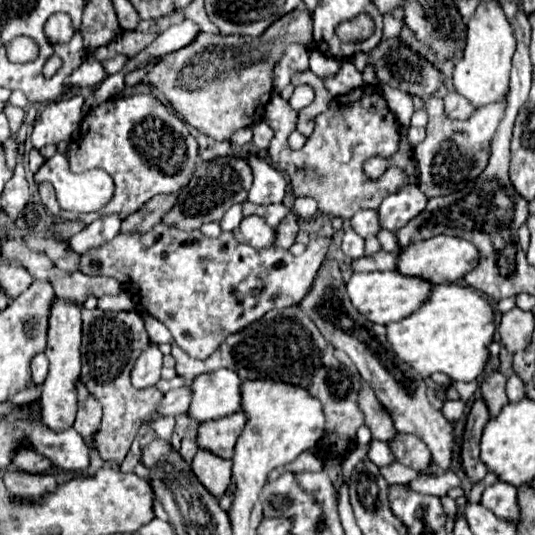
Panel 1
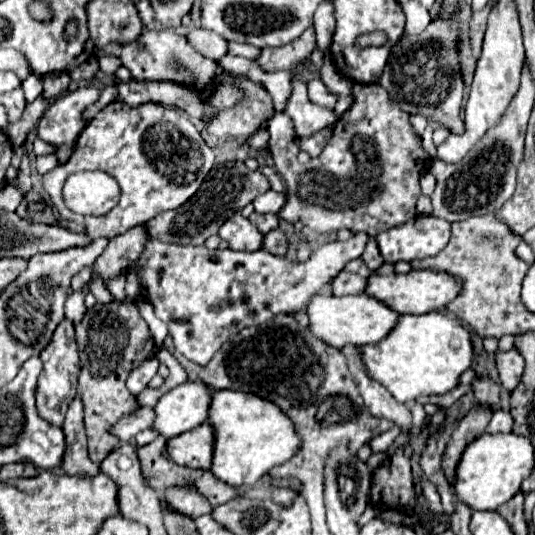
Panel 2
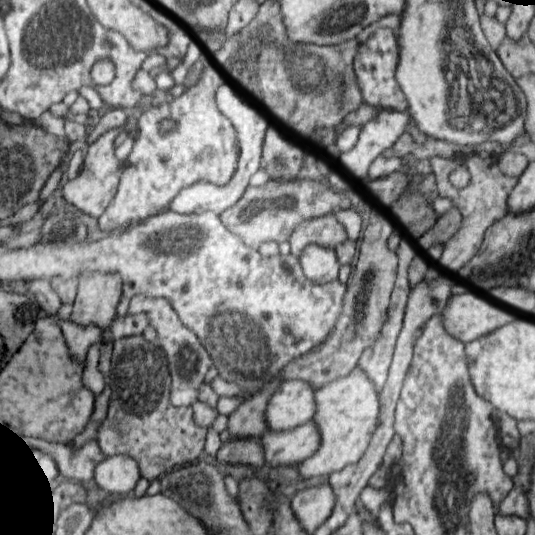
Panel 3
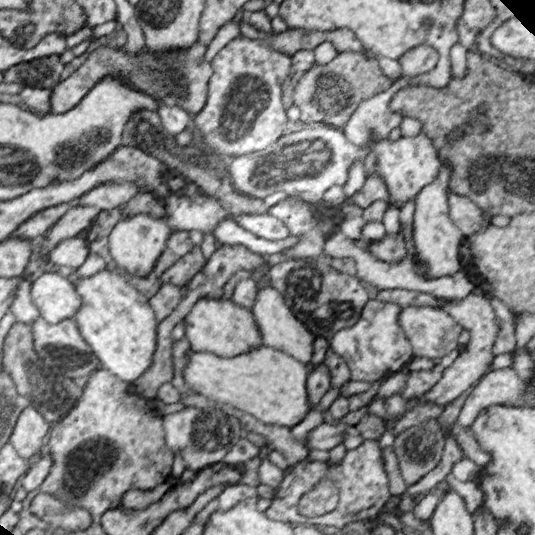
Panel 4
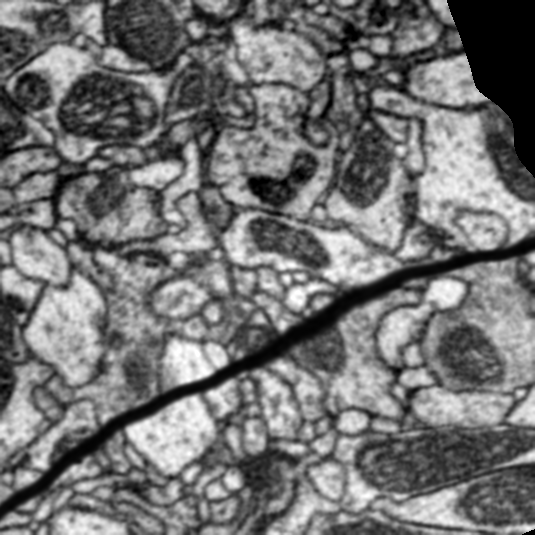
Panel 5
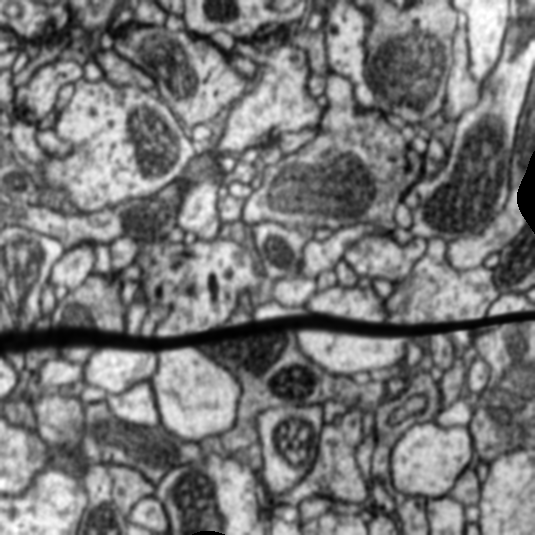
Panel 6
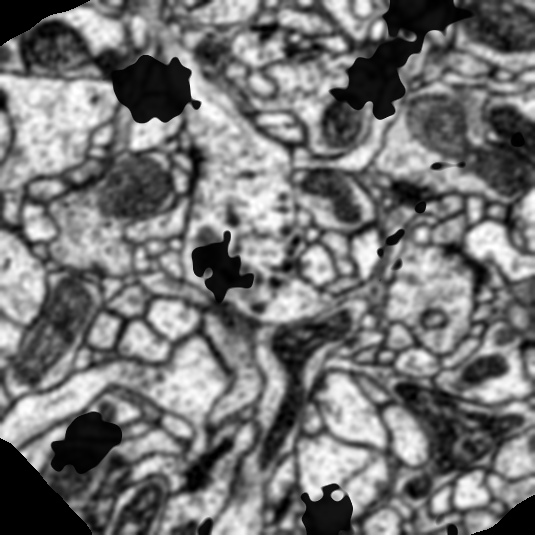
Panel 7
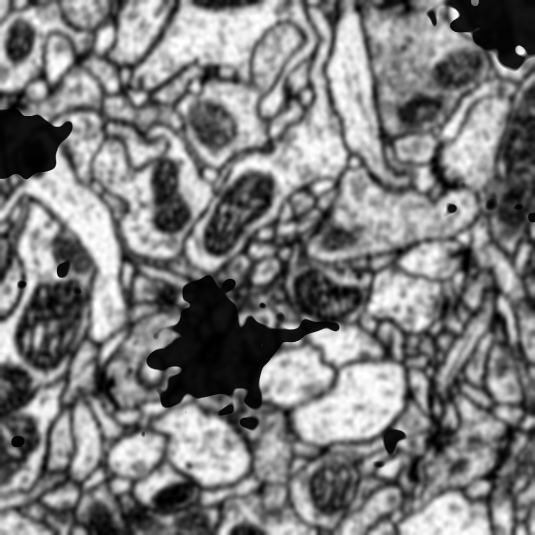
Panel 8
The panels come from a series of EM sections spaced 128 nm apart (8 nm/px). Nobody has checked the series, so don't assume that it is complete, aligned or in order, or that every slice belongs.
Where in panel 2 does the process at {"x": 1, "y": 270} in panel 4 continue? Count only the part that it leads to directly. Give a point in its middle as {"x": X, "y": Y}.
{"x": 57, "y": 386}

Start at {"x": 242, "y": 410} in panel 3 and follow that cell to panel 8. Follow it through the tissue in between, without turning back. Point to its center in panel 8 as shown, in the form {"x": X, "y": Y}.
{"x": 187, "y": 533}

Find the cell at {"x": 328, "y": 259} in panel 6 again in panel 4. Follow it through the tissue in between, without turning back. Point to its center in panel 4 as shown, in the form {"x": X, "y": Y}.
{"x": 432, "y": 334}

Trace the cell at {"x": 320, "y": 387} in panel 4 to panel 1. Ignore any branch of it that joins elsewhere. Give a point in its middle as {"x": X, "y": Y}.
{"x": 366, "y": 223}

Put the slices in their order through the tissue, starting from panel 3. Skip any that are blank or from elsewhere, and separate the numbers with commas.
3, 7, 1, 2, 6, 5, 8, 4

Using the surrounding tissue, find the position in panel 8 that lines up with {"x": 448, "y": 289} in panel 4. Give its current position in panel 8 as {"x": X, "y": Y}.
{"x": 434, "y": 215}

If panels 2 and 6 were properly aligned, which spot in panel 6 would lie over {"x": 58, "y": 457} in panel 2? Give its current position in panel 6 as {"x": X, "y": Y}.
{"x": 13, "y": 398}

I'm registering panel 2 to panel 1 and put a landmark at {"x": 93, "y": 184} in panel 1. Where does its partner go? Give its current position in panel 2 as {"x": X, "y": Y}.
{"x": 98, "y": 184}

